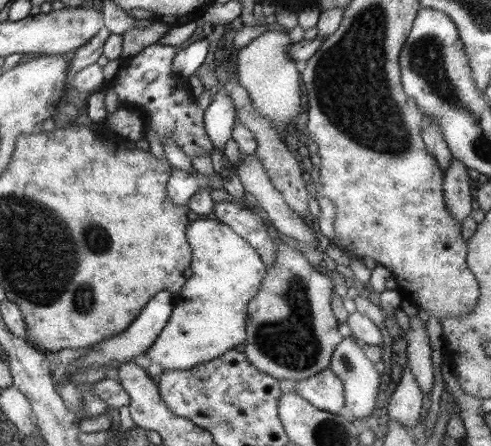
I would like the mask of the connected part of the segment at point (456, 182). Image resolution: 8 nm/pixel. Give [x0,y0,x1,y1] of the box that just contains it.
[442,157,471,222]

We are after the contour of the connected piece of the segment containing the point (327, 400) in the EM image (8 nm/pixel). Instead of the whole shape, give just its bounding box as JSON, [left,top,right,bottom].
[293,369,345,414]

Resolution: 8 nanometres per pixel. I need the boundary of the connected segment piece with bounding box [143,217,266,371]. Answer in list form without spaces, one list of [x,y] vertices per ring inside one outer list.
[[[192,217],[185,228],[185,239],[191,247],[191,260],[189,260],[191,276],[175,296],[165,326],[149,346],[149,350],[143,352],[143,358],[159,364],[163,371],[193,368],[193,365],[217,358],[218,355],[241,344],[245,340],[247,303],[257,293],[257,289],[261,286],[261,279],[266,273],[266,267],[255,249],[221,221]]]

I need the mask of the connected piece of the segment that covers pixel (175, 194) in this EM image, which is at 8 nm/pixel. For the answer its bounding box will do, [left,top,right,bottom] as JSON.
[165,169,209,206]

